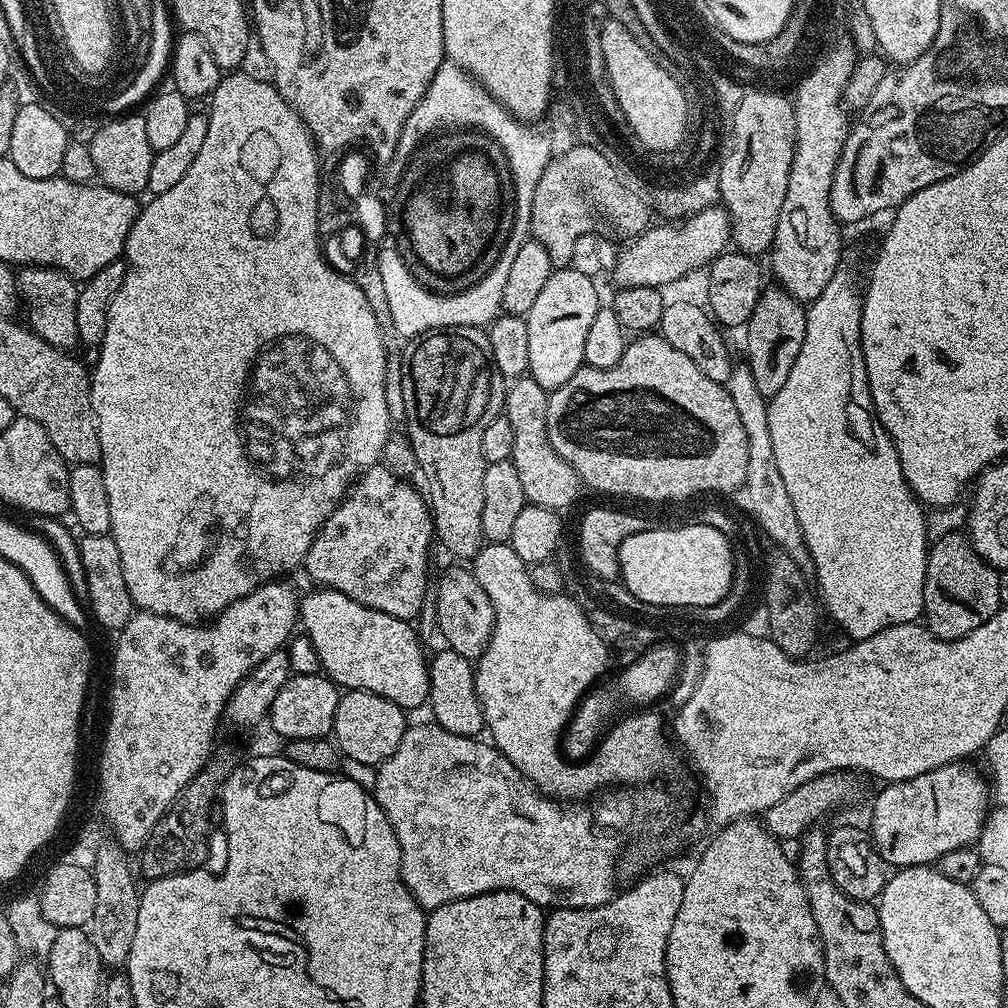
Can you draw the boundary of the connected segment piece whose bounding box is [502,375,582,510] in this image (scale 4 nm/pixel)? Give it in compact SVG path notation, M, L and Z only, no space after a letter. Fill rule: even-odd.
M531 375L522 376L507 385L504 393L503 415L514 429L514 450L512 461L514 470L518 470L518 482L522 486L522 494L527 503L534 506L546 506L553 510L565 510L580 496L582 485L578 475L566 462L566 458L558 458L558 450L550 446L550 438L546 434L546 406L549 389L538 386Z

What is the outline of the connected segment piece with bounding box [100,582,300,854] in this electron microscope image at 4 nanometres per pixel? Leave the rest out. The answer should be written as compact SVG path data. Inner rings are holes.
M269 582L258 586L250 594L246 594L238 602L226 606L226 610L215 617L211 622L197 622L187 624L185 620L175 620L162 614L137 611L130 618L130 622L124 628L119 629L120 641L116 644L116 653L112 656L112 701L108 704L108 729L104 732L104 745L100 748L100 804L104 807L103 819L110 829L111 835L117 844L129 854L139 853L148 836L154 830L154 826L164 817L164 813L180 797L180 791L203 770L209 757L214 751L212 743L216 740L216 727L225 715L228 699L232 697L232 691L239 686L240 681L246 679L260 663L270 654L281 651L287 645L294 629L298 624L300 600L296 592L288 582Z

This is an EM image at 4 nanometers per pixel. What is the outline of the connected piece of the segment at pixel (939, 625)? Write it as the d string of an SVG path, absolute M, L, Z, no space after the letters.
M955 531L931 541L924 579L923 623L940 640L957 640L985 624L1002 605L998 594L1000 572L974 550L963 531Z

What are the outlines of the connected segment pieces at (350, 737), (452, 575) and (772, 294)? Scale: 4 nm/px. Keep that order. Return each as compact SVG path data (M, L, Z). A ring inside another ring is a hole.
M348 690L338 702L338 710L334 710L334 726L331 735L334 743L347 759L354 762L366 762L379 766L394 750L398 750L398 742L402 742L402 734L406 727L405 709L398 707L390 698L382 698L373 692Z
M456 566L460 568L448 568L440 576L440 582L435 583L434 605L436 608L435 627L440 628L444 635L444 644L453 648L462 658L470 661L479 660L481 654L486 650L490 634L494 630L494 606L478 586L478 578L472 573L471 567Z
M765 287L742 335L744 348L748 351L746 363L754 374L754 382L758 390L762 390L764 397L770 398L778 394L778 390L782 390L782 385L790 374L790 366L794 366L794 358L798 358L798 350L802 350L802 338L806 338L805 305L794 299L785 288Z

